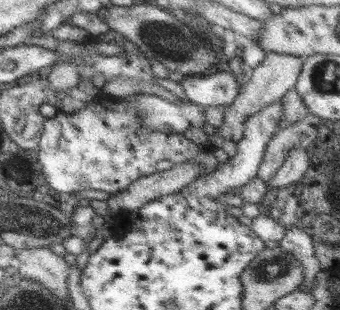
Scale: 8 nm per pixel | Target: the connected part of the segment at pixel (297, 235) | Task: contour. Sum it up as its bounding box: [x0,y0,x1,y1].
[278,228,320,283]

